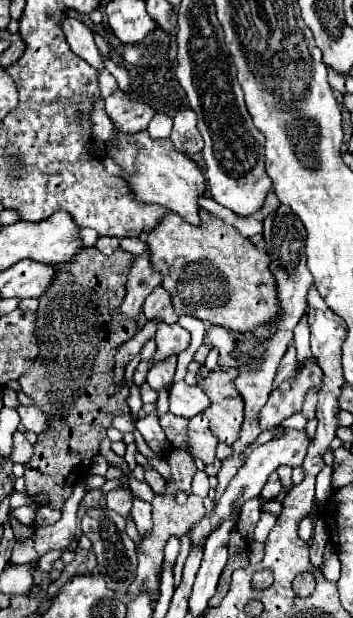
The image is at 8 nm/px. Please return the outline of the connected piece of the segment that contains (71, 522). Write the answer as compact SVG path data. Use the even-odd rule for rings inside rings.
M76 484L74 492L70 494L70 498L66 500L66 504L62 508L62 518L52 526L36 528L36 532L34 532L34 548L36 548L38 556L46 554L48 550L64 550L74 540L76 510L78 510L78 504L80 504L84 494L86 494L84 486Z

